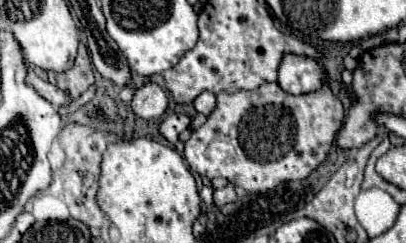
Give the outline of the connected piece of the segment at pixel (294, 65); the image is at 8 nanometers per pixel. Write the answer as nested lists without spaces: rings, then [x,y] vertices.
[[[288,54],[278,70],[278,86],[290,94],[314,92],[322,86],[322,66],[312,58]]]

